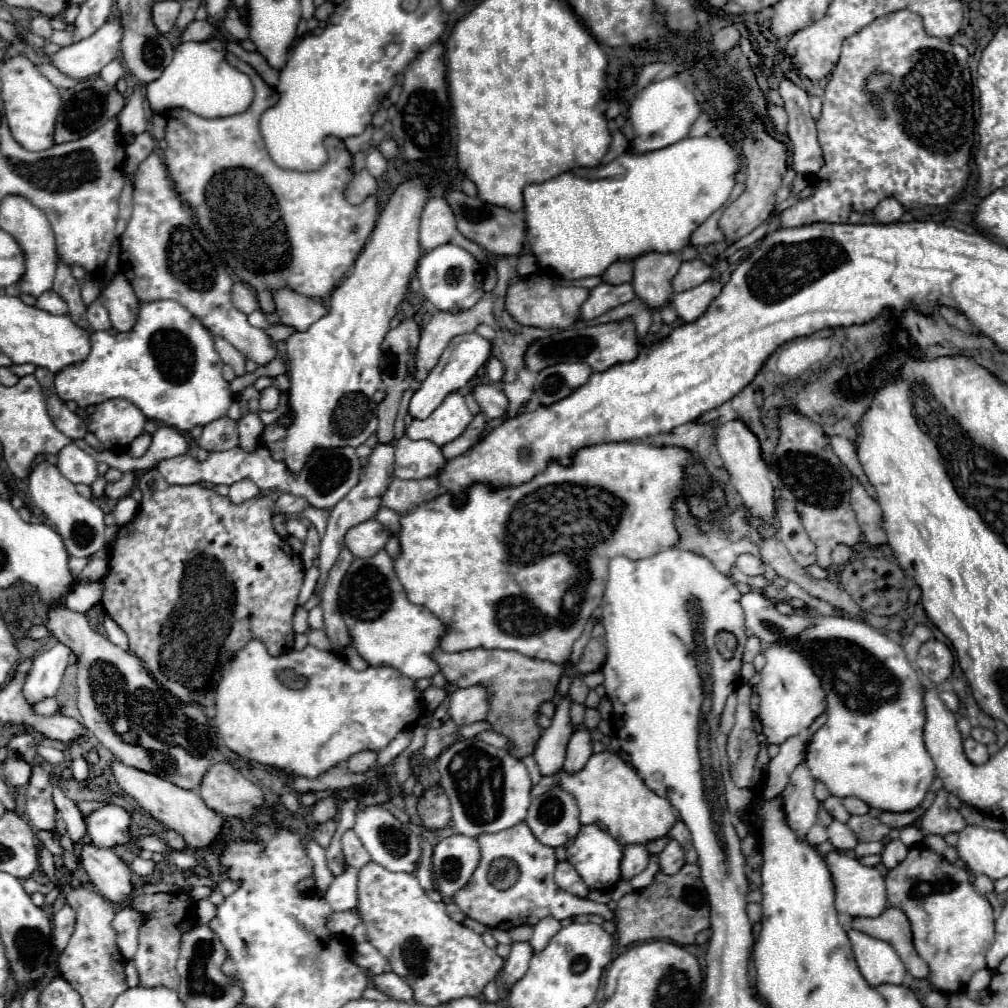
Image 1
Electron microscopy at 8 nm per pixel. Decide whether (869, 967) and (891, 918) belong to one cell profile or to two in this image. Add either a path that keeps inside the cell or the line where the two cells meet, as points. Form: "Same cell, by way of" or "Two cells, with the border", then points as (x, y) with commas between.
Two cells, with the border (849, 927), (856, 931), (861, 931), (863, 934), (870, 935), (874, 939), (881, 939), (883, 942), (889, 943), (906, 966), (908, 977)

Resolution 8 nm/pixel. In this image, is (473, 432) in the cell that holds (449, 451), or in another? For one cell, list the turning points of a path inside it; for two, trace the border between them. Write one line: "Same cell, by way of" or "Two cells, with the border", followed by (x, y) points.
Same cell, by way of (461, 445)

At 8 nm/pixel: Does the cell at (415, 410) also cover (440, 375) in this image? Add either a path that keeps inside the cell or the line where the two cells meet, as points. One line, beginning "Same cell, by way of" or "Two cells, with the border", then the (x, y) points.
Same cell, by way of (430, 392)

